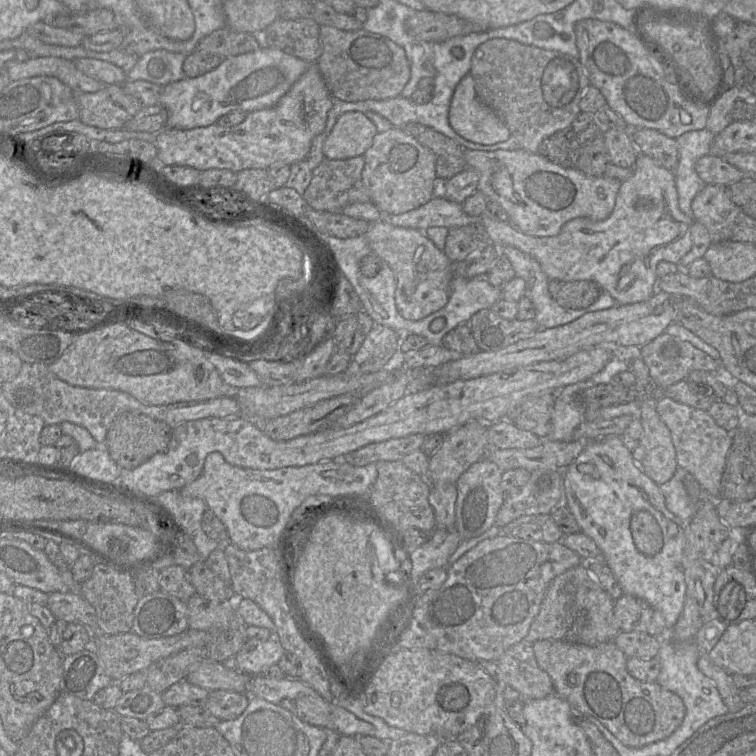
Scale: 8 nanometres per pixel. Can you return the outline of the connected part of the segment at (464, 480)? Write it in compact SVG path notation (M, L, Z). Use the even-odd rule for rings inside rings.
M483 457L471 465L456 482L456 530L461 540L476 538L495 525L496 516L504 502L504 492L501 489L502 471L499 467Z

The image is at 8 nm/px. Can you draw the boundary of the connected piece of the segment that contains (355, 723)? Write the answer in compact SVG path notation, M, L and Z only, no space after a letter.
M263 674L251 676L249 695L261 697L289 710L304 722L323 729L337 731L340 735L353 737L375 736L375 727L371 723L359 719L355 714L339 706L336 702L325 700L312 687L303 683L298 678L287 676L283 679L273 679Z

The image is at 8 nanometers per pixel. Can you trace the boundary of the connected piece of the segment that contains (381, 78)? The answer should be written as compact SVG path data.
M320 26L322 54L317 66L333 97L345 102L385 100L401 95L410 79L410 65L402 47L385 36L363 30L344 31Z

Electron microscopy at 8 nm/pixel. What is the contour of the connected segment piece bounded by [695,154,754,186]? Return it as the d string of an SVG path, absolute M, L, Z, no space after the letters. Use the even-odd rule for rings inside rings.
M705 155L698 159L695 170L705 185L728 186L744 178L754 178L752 173L743 172L722 157Z

